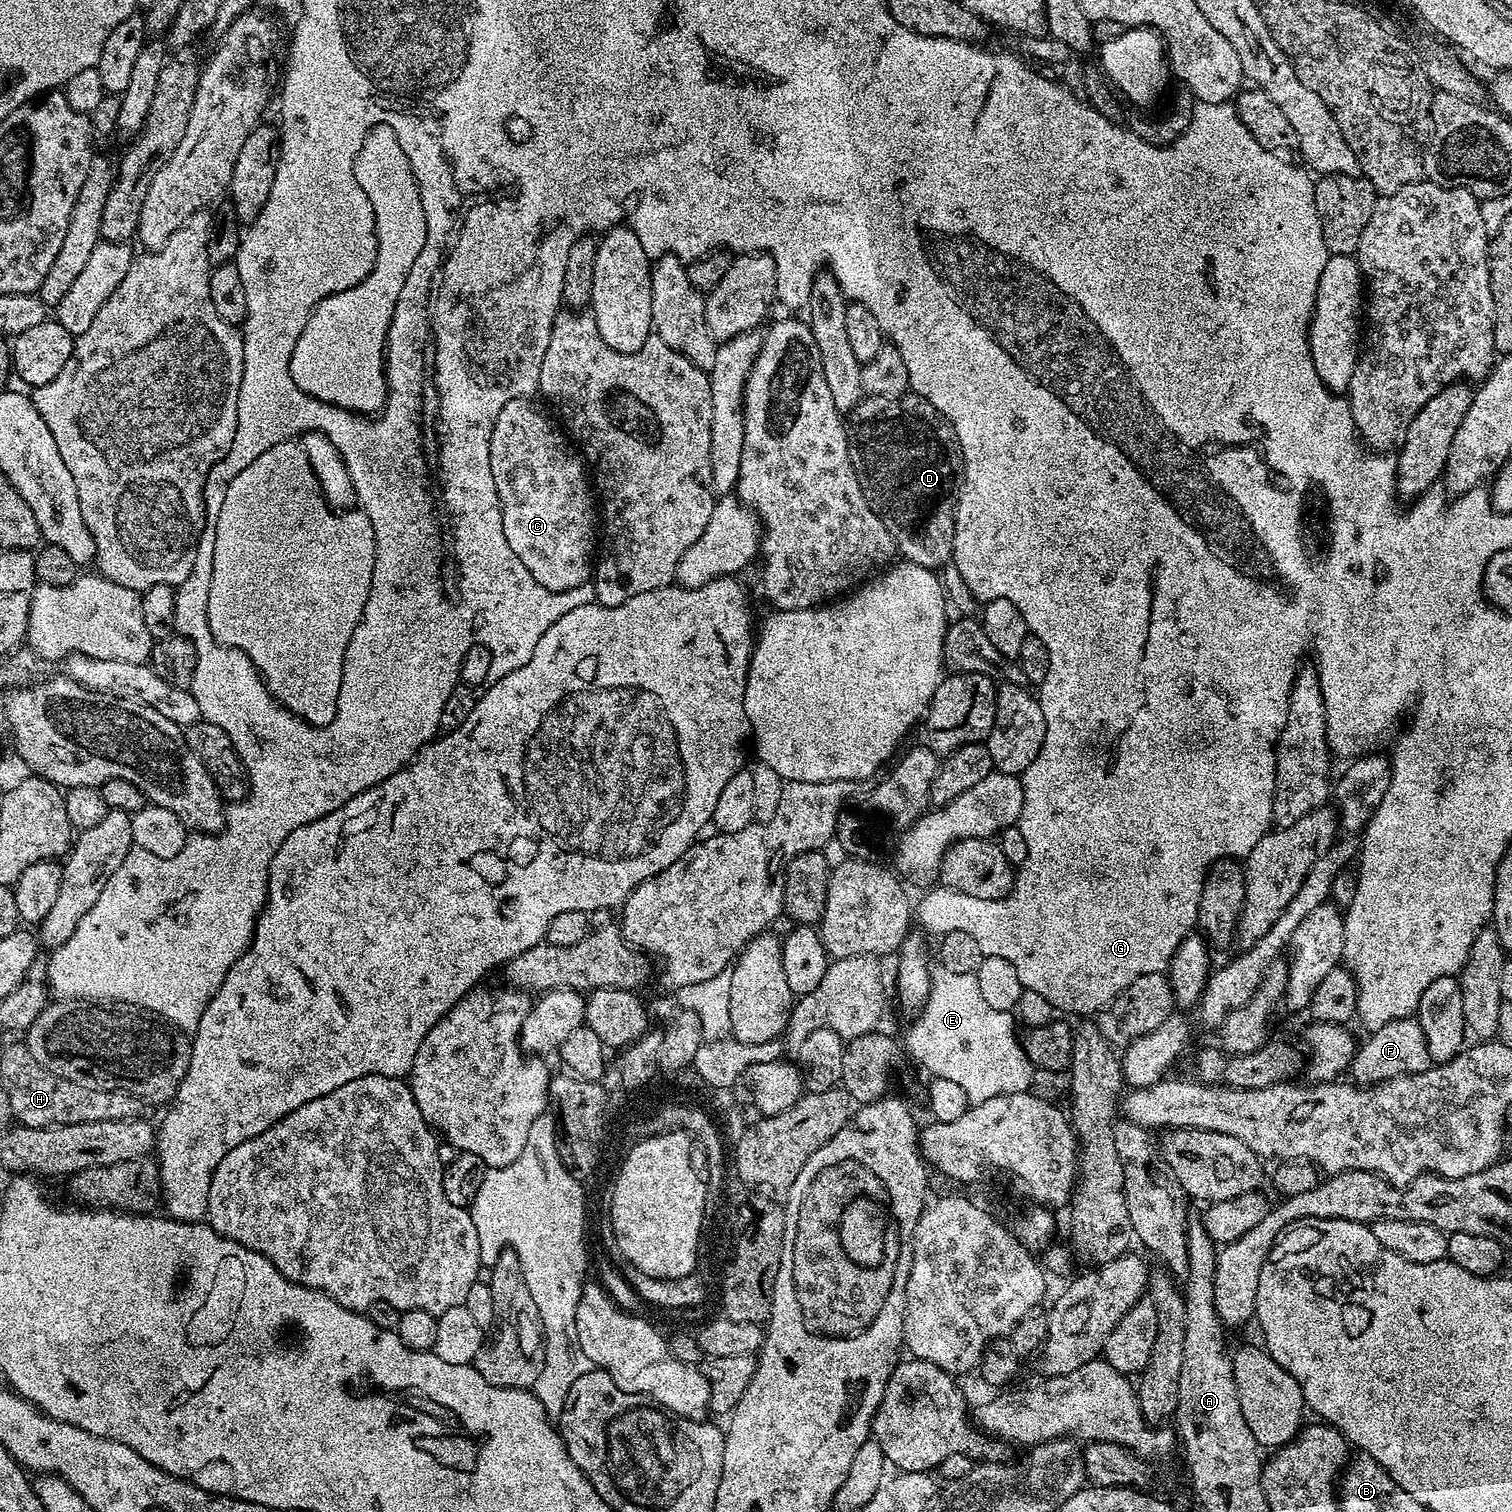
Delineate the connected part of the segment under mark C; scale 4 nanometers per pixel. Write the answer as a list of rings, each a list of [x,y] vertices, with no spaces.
[[[525,398],[506,402],[506,406],[502,406],[502,414],[498,414],[498,422],[494,422],[494,434],[490,434],[490,470],[494,470],[494,486],[498,490],[498,502],[502,506],[502,530],[506,530],[506,542],[510,542],[510,550],[514,550],[514,554],[518,554],[522,566],[526,566],[526,570],[530,570],[532,577],[542,586],[546,586],[546,590],[565,592],[571,588],[585,587],[593,575],[594,553],[598,548],[598,500],[594,495],[594,488],[590,483],[585,461],[578,455],[577,449],[570,443],[569,437],[559,427],[556,429],[552,425],[551,418],[546,413],[539,412],[531,404],[532,402],[531,399]]]

